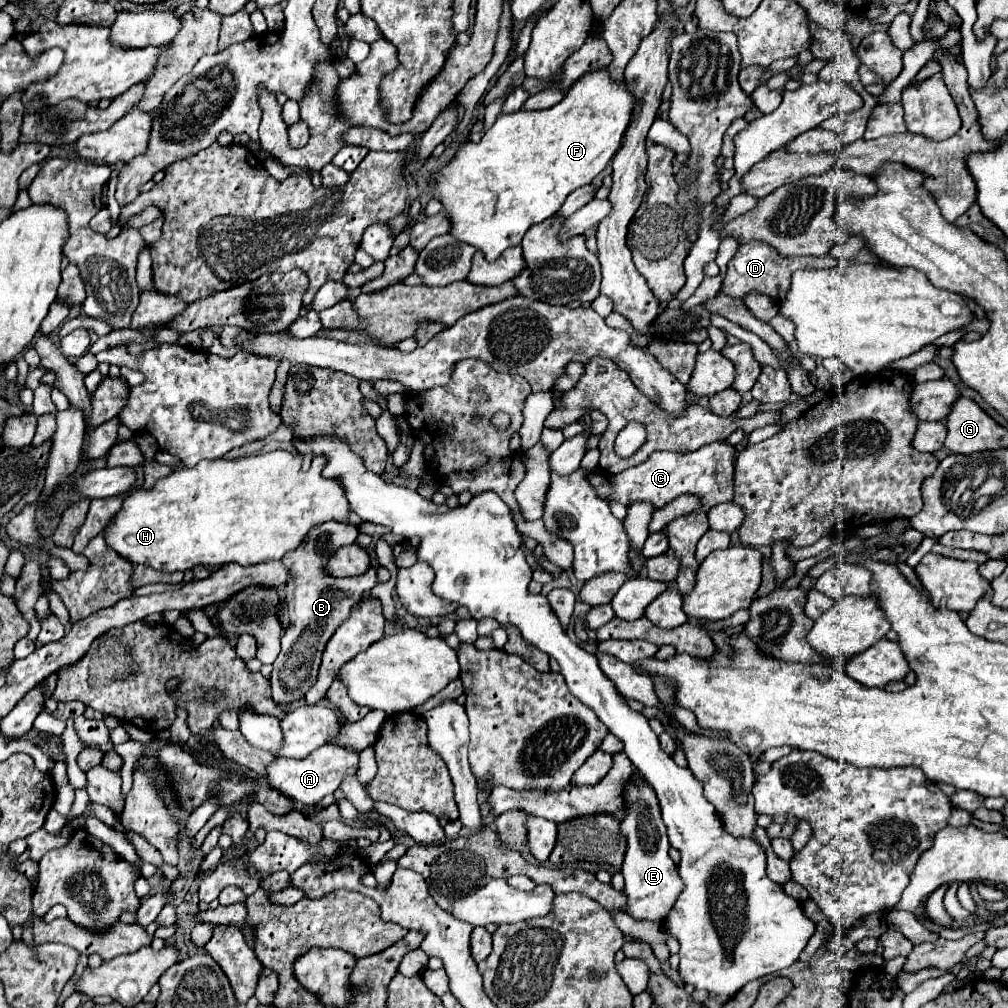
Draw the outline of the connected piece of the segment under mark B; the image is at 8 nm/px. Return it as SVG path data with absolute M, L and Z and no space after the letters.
M327 521L319 527L315 527L305 541L293 549L287 551L281 563L289 571L289 581L285 583L285 603L289 607L289 627L285 629L281 637L281 653L277 655L271 671L271 693L273 701L279 707L291 707L303 701L307 689L317 679L321 653L335 633L335 629L349 617L355 603L361 601L365 593L369 593L377 583L377 571L369 569L361 577L331 577L325 571L325 565L329 557L341 547L355 543L359 531L351 523L339 523L339 521Z

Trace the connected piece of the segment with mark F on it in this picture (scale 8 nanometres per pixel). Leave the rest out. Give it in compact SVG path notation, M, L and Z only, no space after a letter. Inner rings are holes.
M605 67L579 77L551 109L519 109L515 113L499 115L495 125L483 133L481 143L463 143L453 161L437 175L431 195L445 205L445 213L451 219L451 233L459 241L483 251L487 261L495 261L507 247L519 245L531 225L555 215L571 191L591 183L607 167L621 147L637 105L639 101L629 89L629 83L625 79L613 79Z

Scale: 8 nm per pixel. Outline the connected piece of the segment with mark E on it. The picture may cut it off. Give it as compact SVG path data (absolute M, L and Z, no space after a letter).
M637 773L637 777L629 777L621 787L621 797L625 801L623 817L619 819L619 829L627 841L625 857L621 875L625 877L625 893L629 897L627 901L627 915L635 919L651 919L651 921L663 921L675 903L677 895L683 889L683 881L677 873L677 865L669 857L669 839L667 839L667 827L661 819L661 807L655 791L649 787L649 783L643 779L643 775Z

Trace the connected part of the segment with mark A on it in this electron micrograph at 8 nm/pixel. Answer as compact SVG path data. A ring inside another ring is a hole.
M327 743L315 749L307 759L283 759L283 757L275 759L267 767L267 777L269 777L269 783L283 795L295 801L301 801L305 807L313 807L323 797L333 795L347 777L357 773L357 769L359 769L359 753L353 747Z

